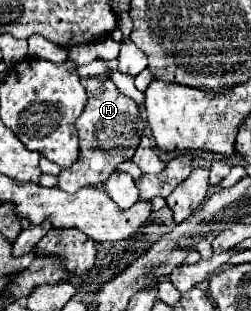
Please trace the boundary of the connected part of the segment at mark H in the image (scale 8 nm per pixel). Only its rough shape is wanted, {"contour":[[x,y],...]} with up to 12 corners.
{"contour":[[107,77],[81,83],[79,159],[57,187],[101,185],[131,159],[145,127]]}

